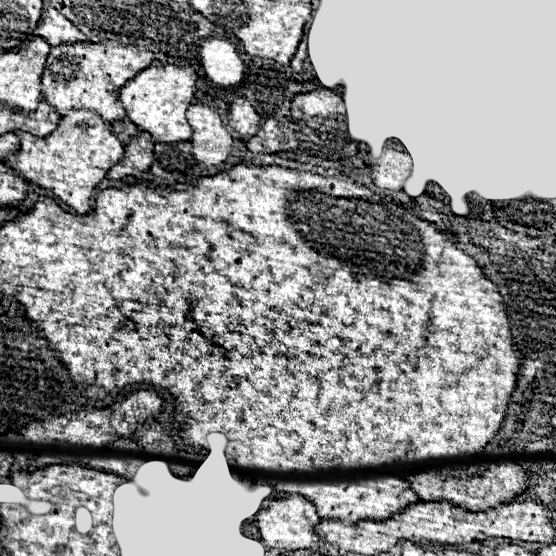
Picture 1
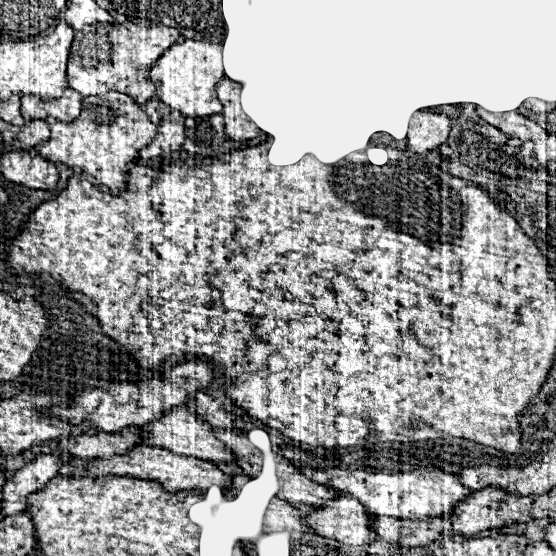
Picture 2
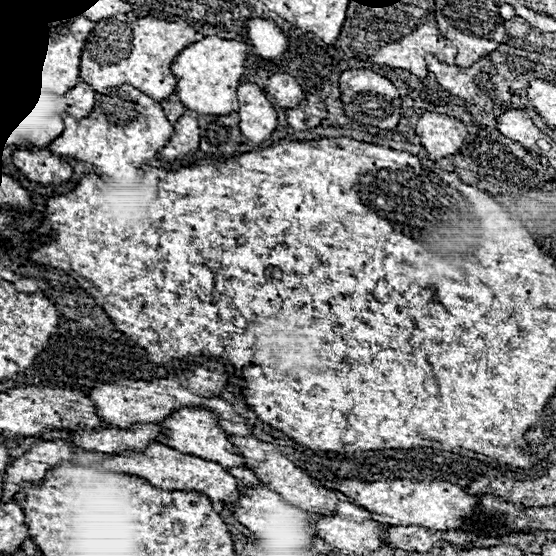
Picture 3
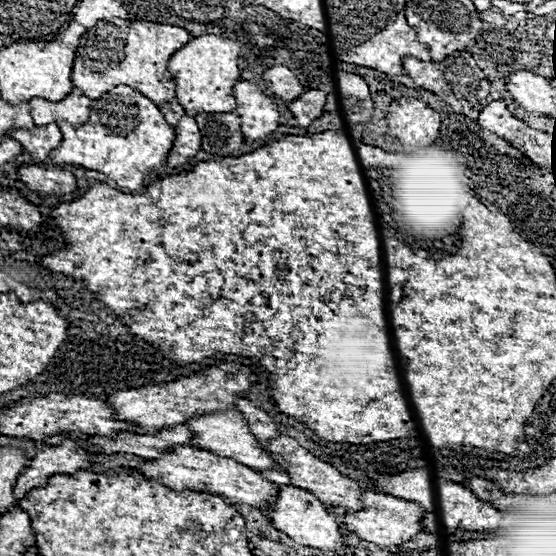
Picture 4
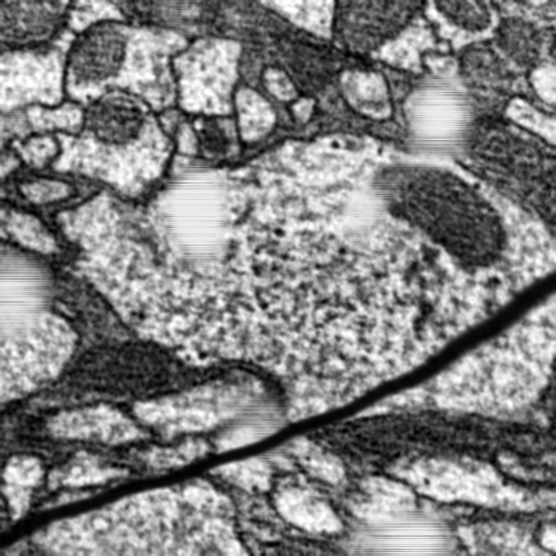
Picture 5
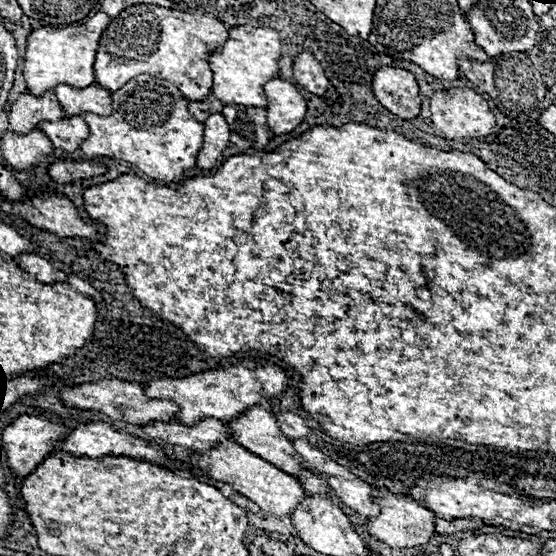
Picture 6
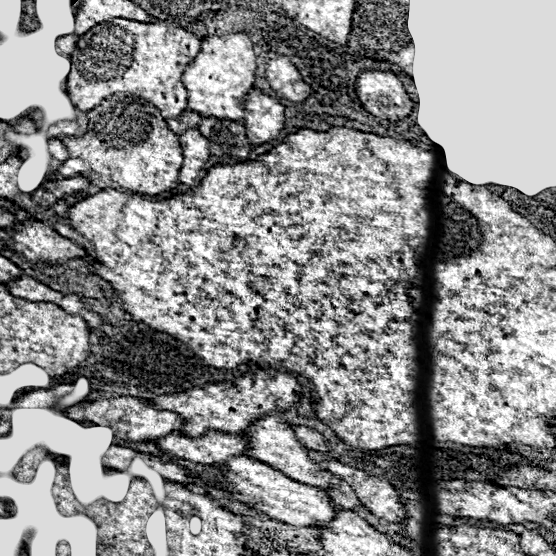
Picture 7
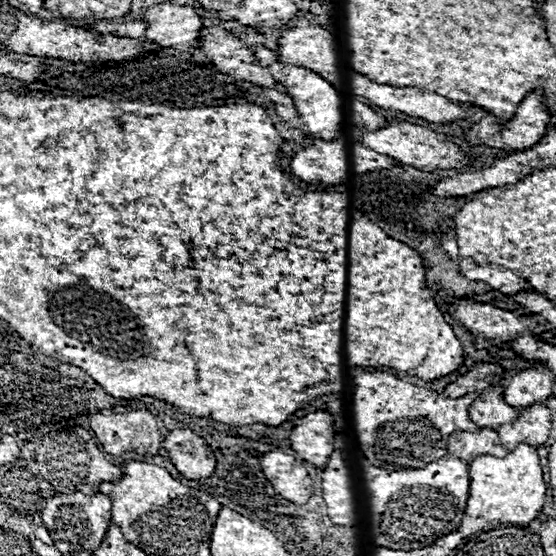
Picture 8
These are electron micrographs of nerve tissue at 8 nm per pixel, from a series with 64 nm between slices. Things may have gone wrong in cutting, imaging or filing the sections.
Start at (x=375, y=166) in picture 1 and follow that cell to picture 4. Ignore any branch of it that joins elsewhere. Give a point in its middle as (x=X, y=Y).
(x=415, y=125)

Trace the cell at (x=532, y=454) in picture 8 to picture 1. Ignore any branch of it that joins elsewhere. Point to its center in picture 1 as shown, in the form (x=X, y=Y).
(x=15, y=80)

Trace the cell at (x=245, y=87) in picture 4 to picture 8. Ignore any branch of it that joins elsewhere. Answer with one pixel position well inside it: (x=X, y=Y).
(x=311, y=436)

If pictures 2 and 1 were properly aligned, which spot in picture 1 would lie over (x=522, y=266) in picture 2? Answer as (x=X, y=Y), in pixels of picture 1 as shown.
(x=488, y=310)

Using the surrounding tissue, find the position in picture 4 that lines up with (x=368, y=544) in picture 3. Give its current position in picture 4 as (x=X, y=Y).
(x=391, y=534)

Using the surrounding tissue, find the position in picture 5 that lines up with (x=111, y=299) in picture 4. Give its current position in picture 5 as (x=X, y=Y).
(x=111, y=306)

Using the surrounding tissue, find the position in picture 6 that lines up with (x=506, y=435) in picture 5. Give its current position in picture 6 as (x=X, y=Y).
(x=520, y=461)

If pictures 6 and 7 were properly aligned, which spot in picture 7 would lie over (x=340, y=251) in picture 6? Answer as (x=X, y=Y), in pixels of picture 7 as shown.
(x=330, y=256)

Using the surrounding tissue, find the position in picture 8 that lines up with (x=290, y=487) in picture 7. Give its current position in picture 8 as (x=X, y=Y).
(x=327, y=68)

